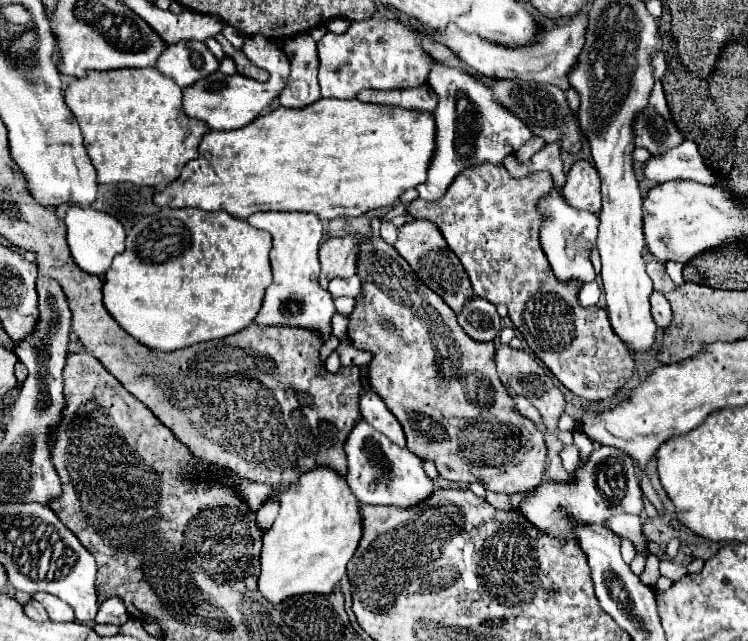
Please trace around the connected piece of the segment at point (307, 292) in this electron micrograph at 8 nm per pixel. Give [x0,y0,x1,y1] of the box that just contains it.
[248,212,334,339]

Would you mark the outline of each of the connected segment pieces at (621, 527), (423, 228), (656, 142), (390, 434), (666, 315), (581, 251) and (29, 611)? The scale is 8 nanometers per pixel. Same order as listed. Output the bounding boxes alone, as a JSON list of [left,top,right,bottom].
[[610,515,646,553],[396,221,474,313],[632,81,684,155],[360,391,406,447],[650,293,672,331],[538,185,598,283],[24,599,50,623]]

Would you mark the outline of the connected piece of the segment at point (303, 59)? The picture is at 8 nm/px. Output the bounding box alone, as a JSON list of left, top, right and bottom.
[278,33,320,109]

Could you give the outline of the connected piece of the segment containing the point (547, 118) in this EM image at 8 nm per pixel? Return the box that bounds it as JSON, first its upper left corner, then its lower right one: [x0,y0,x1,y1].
[492,79,586,153]

